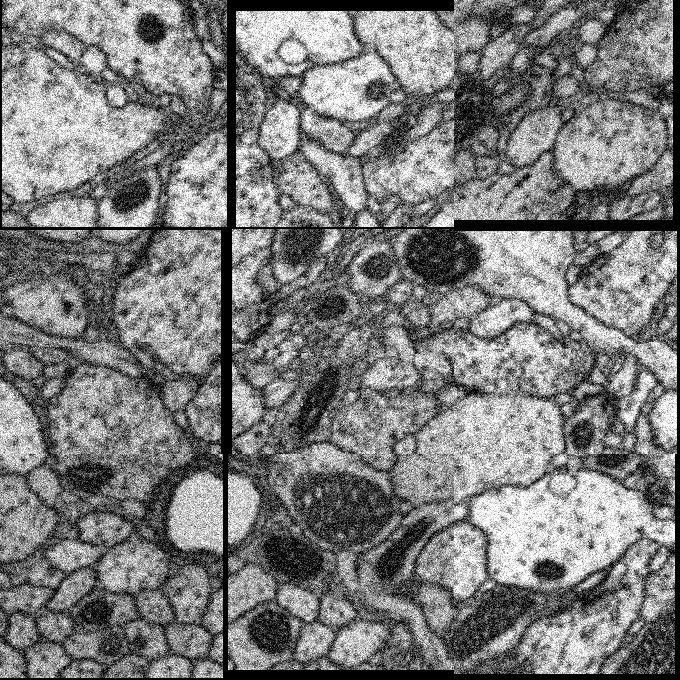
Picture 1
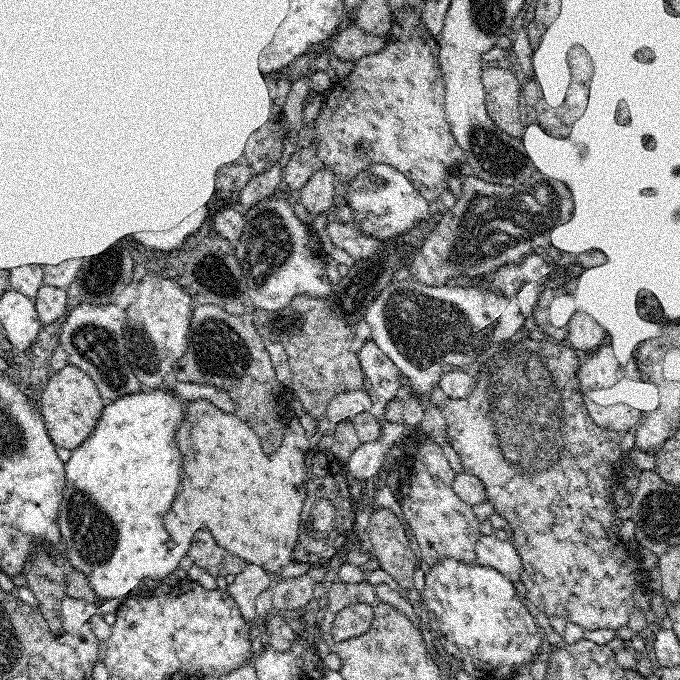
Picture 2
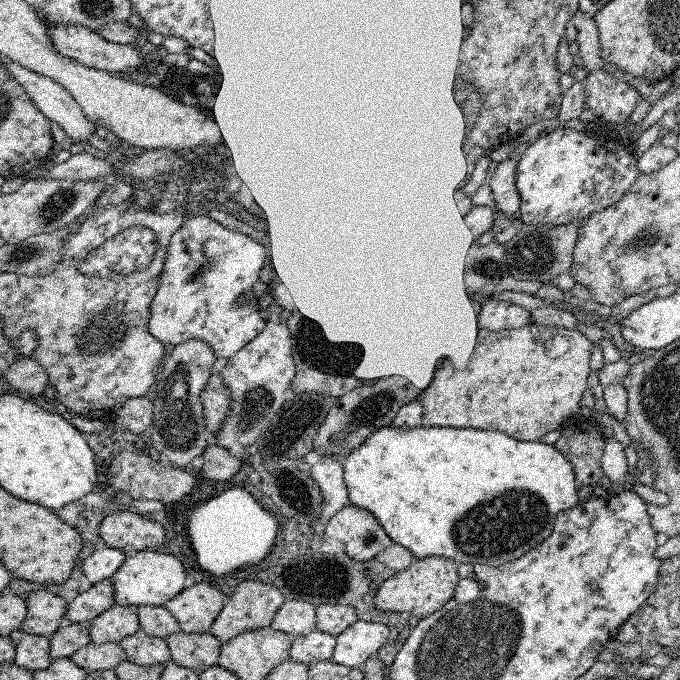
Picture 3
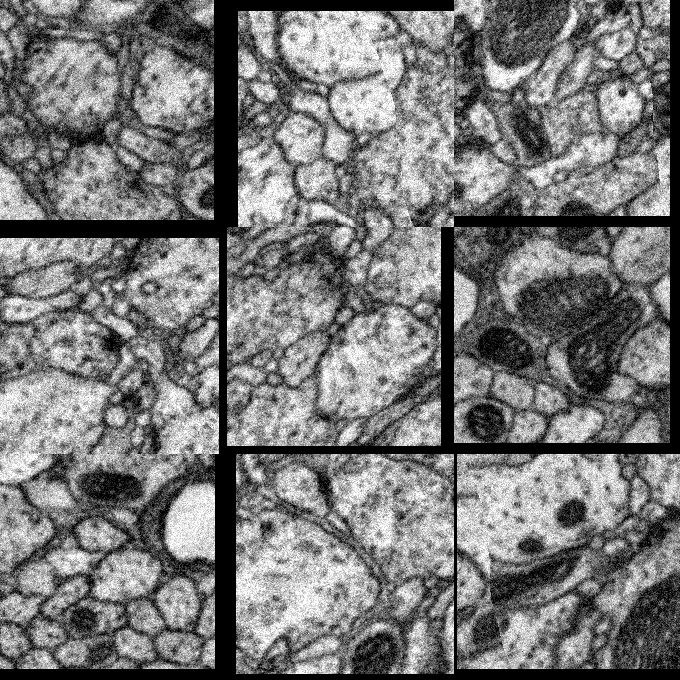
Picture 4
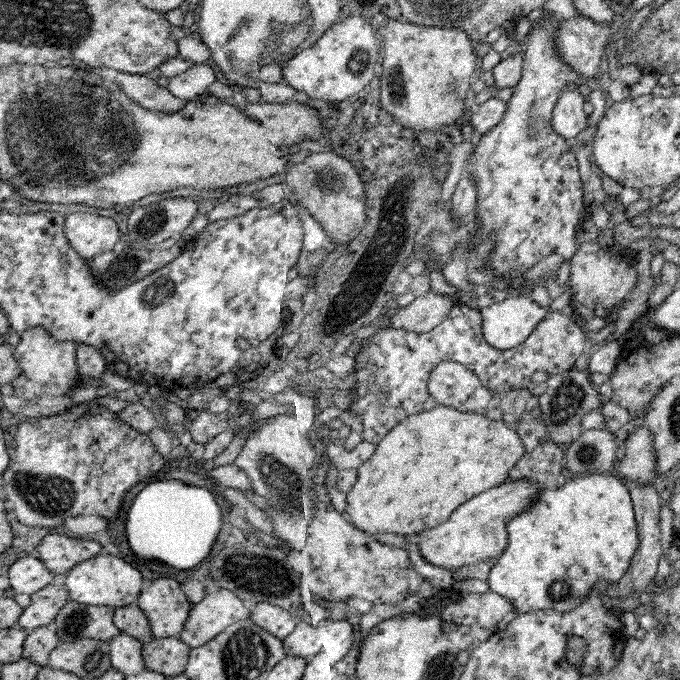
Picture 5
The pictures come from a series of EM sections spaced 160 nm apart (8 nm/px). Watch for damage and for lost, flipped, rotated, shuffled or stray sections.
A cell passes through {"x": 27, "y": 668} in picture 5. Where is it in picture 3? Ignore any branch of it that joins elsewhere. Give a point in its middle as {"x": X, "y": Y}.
{"x": 62, "y": 678}

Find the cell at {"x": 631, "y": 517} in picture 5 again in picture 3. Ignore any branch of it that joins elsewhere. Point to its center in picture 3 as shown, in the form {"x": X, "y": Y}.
{"x": 474, "y": 495}

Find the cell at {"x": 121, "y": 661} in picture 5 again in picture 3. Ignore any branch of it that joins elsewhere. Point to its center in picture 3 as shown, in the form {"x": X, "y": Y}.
{"x": 144, "y": 650}

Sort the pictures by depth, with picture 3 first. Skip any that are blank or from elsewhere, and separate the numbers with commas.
3, 2, 4, 1, 5

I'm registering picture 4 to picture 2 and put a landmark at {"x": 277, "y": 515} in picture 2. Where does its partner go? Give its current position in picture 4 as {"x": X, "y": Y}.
{"x": 69, "y": 383}

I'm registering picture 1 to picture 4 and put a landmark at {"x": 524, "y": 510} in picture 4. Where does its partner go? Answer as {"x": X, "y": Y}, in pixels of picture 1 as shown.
{"x": 532, "y": 529}

